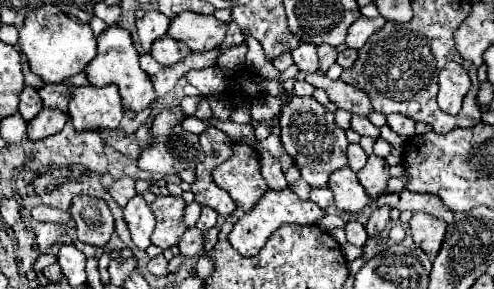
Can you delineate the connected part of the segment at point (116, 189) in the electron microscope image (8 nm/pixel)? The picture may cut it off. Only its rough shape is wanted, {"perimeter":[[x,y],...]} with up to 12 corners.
{"perimeter":[[131,176],[115,180],[109,194],[123,208],[137,192]]}

